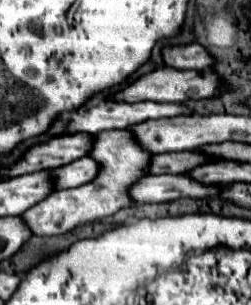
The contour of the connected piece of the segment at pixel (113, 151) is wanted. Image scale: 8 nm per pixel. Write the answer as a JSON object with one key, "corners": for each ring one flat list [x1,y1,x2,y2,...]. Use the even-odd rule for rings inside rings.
{"corners":[[105,130,105,132,99,132,93,136,93,148,87,156,99,164,99,172,91,182,87,182,79,188,53,190,45,200,37,202,37,206,33,206,21,214,21,220,33,232,33,236,65,234,79,224,95,222,103,216,113,216,119,208,133,204,127,198,127,188,145,174,151,154,145,154,145,150,141,150,133,142,133,138,129,138,129,134,125,134,125,130]]}

